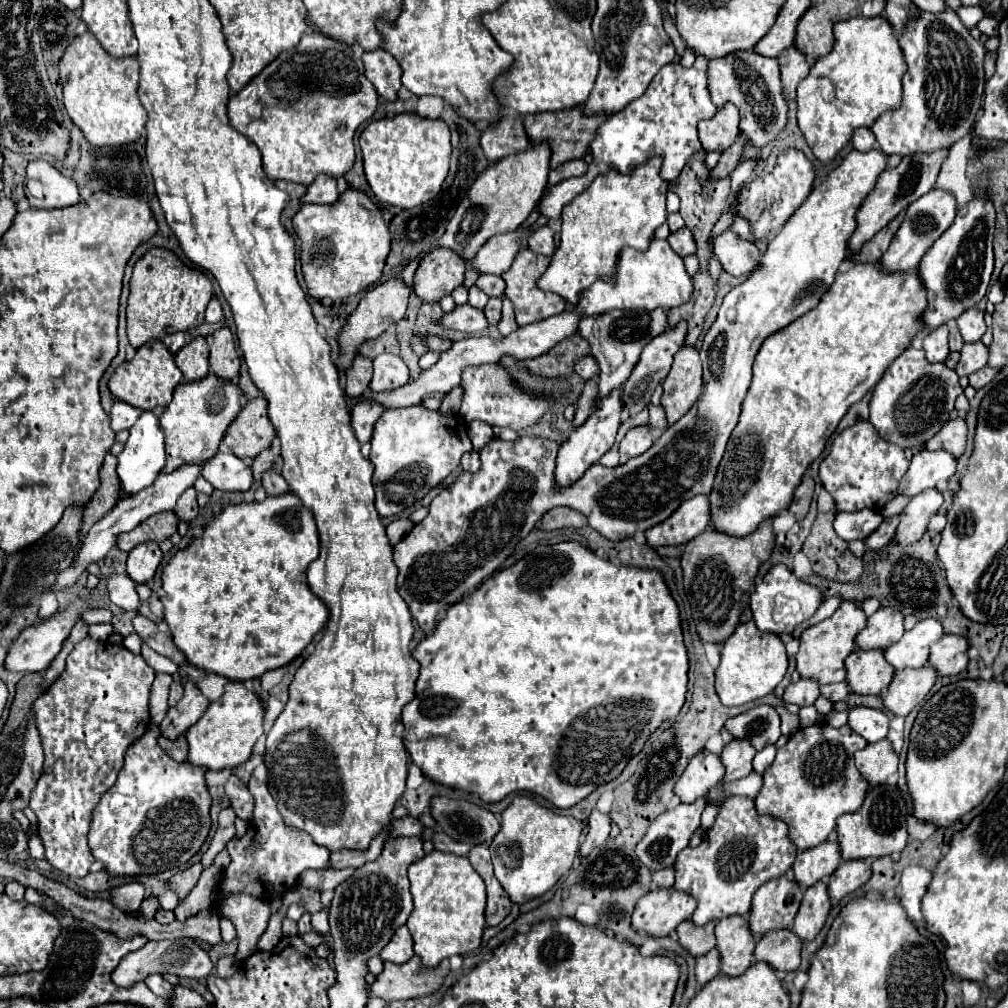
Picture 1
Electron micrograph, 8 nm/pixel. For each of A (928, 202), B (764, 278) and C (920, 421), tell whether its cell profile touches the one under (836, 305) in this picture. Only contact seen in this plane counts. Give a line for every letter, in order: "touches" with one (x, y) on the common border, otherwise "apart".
A: touches (895, 270)
B: touches (748, 390)
C: touches (890, 363)

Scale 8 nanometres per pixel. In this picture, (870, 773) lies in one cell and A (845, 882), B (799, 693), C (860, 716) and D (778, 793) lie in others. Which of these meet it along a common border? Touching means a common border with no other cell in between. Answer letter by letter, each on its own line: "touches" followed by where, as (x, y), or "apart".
A: apart
B: apart
C: touches (877, 741)
D: touches (858, 768)

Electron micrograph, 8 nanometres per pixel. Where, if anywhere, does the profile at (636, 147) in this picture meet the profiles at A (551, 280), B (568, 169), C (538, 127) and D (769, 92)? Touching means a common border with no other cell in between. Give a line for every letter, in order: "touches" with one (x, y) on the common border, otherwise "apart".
A: touches (622, 173)
B: touches (571, 178)
C: touches (597, 131)
D: touches (709, 93)

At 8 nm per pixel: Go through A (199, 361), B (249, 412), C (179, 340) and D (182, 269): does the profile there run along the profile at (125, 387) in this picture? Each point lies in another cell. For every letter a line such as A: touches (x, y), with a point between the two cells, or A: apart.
A: touches (178, 367)
B: apart
C: touches (167, 347)
D: touches (149, 341)

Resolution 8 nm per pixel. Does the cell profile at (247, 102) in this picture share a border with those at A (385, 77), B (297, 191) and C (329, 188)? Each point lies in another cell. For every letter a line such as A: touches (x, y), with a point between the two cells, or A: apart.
A: touches (368, 80)
B: touches (293, 182)
C: touches (323, 173)

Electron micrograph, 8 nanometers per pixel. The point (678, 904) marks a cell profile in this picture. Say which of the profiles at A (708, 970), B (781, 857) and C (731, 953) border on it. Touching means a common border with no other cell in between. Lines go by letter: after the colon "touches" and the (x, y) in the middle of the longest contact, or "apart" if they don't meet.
A: apart
B: touches (690, 895)
C: apart

